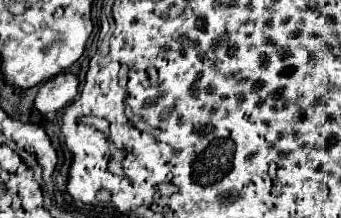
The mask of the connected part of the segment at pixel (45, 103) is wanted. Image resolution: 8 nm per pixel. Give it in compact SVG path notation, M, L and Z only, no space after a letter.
M64 72L64 74L50 78L38 90L38 96L34 100L36 110L42 114L50 114L50 112L64 108L66 104L70 104L76 98L78 86L80 86L80 80L72 72Z

